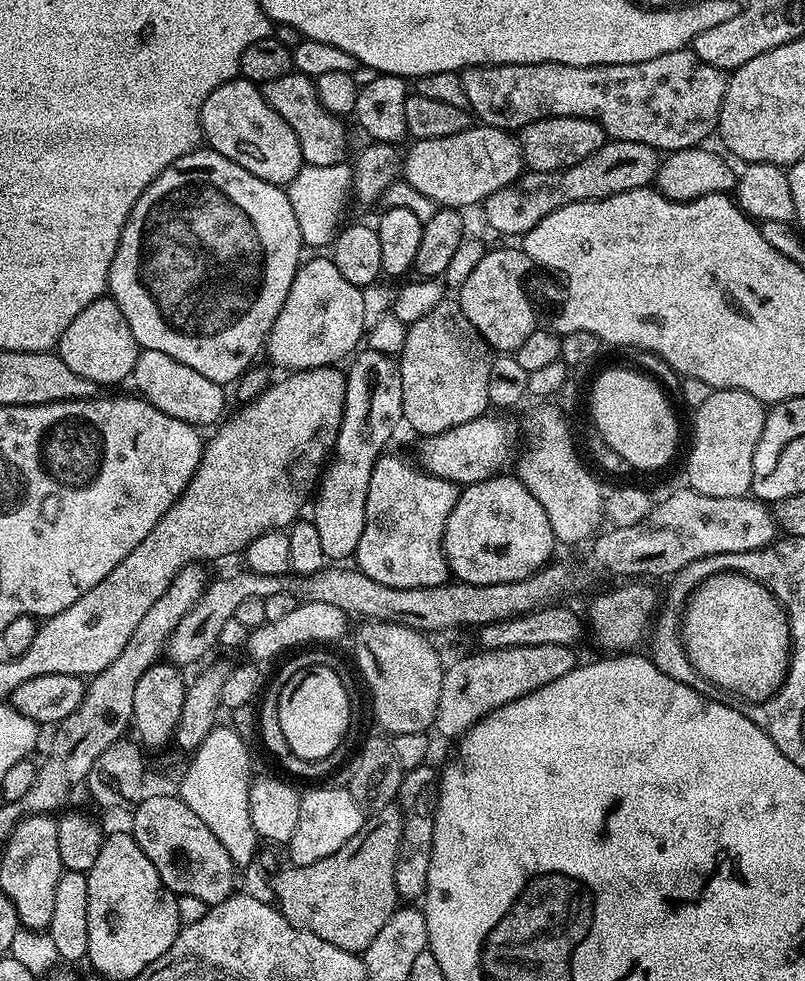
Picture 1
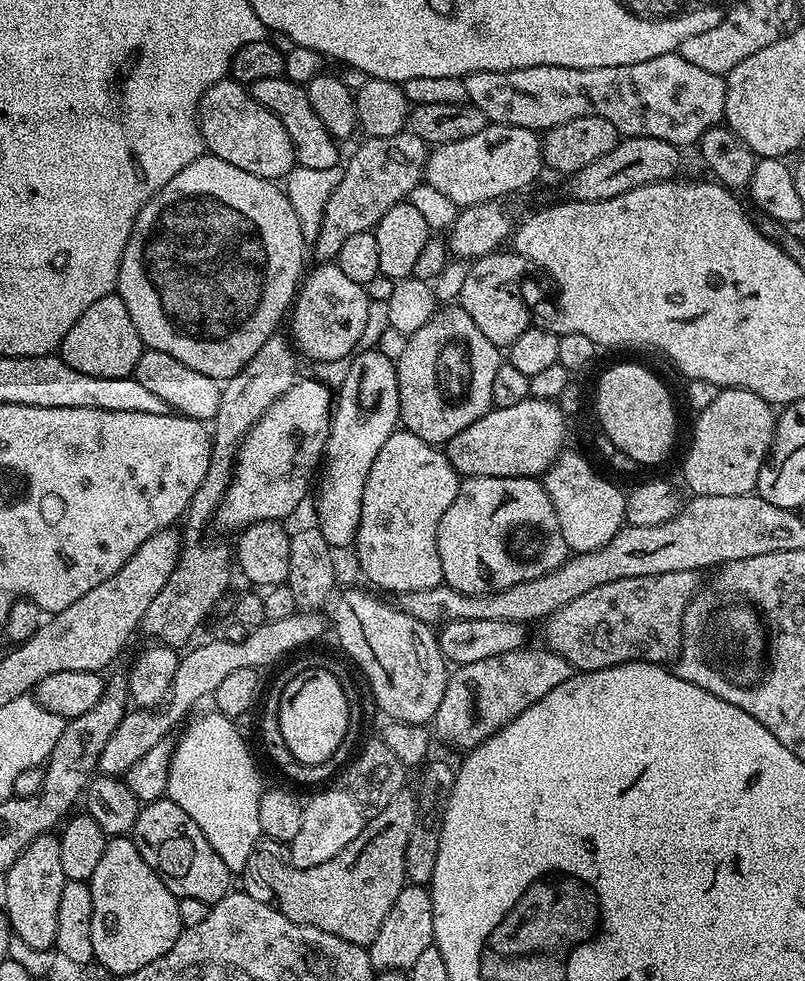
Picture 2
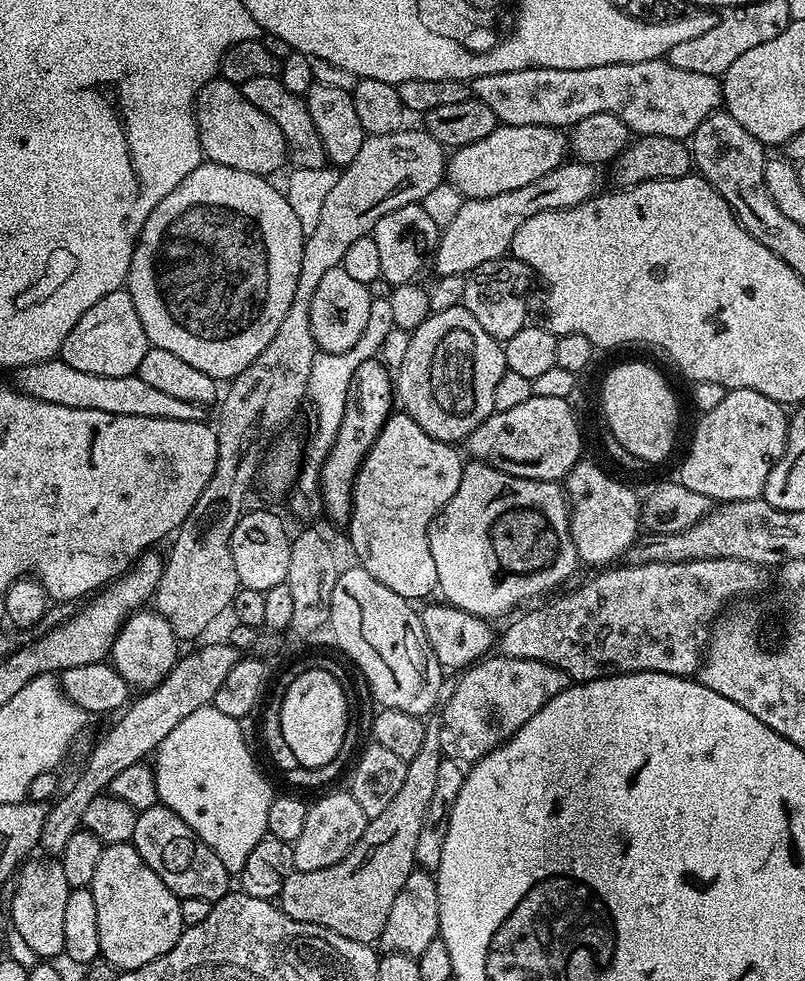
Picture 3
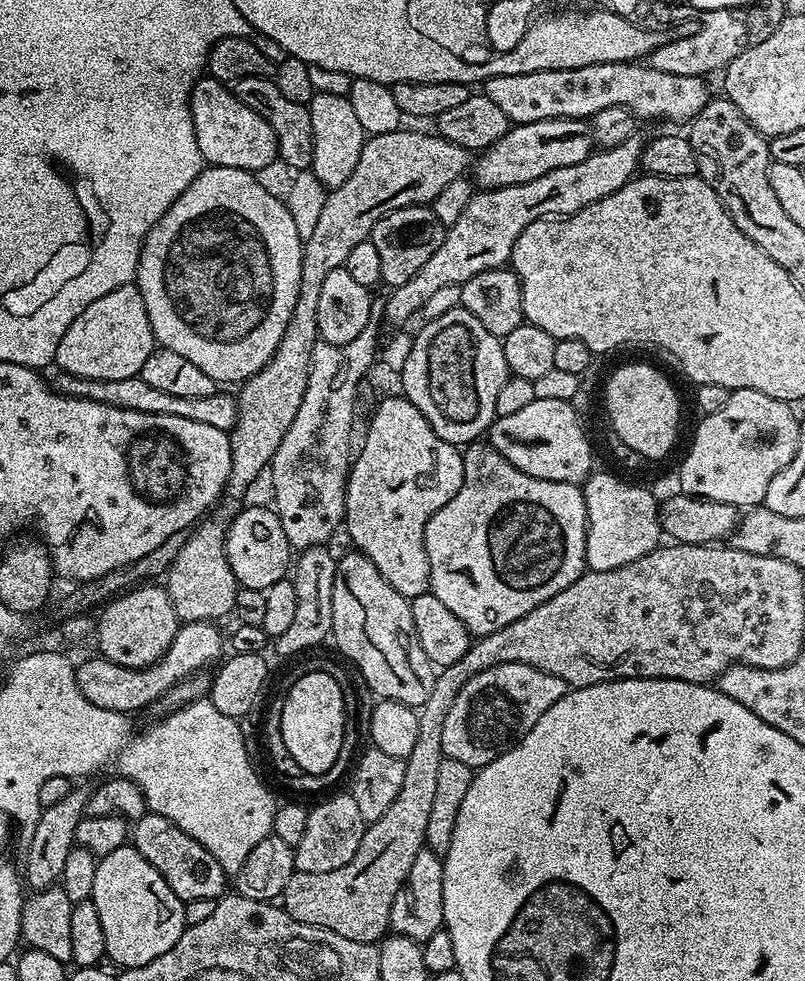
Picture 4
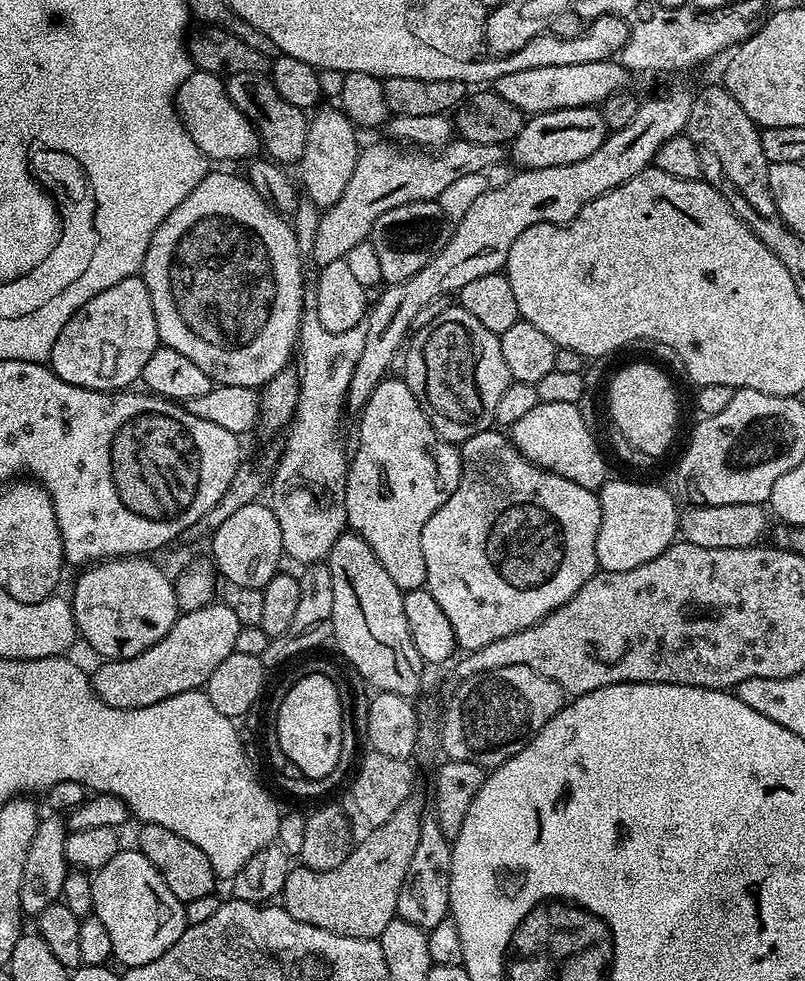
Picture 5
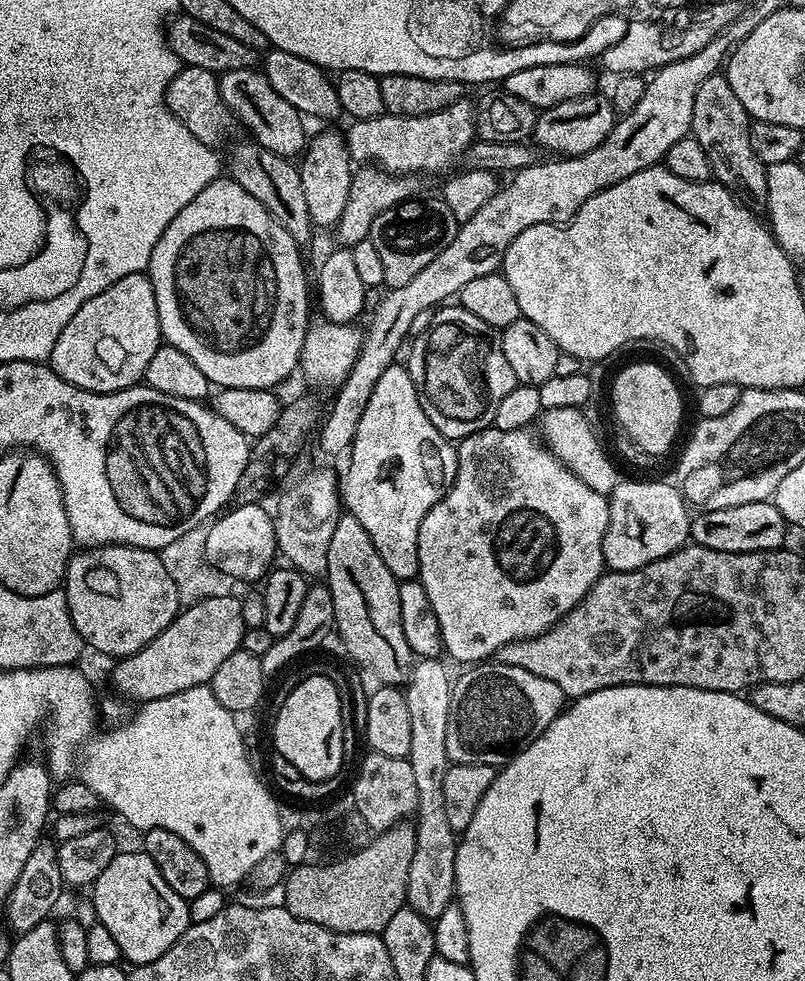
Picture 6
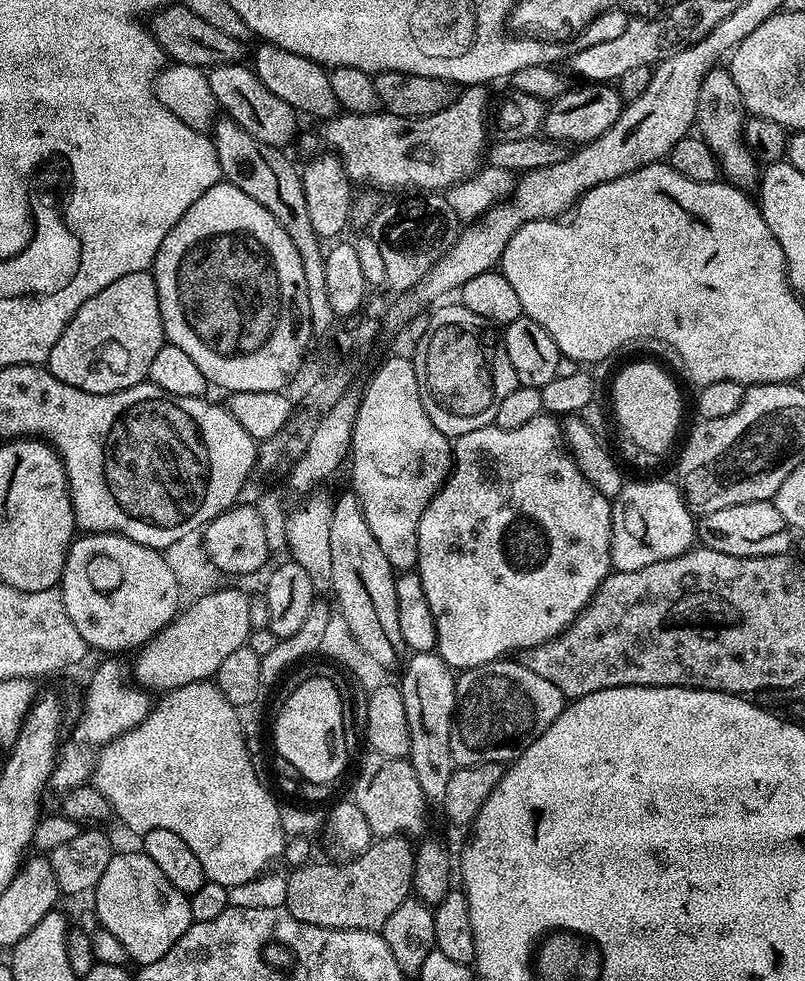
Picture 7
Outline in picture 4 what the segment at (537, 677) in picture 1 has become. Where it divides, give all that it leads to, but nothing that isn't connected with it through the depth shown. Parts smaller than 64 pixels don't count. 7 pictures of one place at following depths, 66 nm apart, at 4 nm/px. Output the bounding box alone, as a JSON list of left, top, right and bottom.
[442,664,570,770]

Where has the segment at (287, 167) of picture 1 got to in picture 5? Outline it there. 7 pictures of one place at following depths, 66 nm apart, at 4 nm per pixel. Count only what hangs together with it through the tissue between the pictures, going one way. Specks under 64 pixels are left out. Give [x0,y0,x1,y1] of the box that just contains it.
[174,70,262,161]

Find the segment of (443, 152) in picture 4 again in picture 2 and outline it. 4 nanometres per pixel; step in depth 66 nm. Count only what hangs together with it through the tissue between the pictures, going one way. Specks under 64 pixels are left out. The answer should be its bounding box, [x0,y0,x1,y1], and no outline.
[142,130,429,649]

